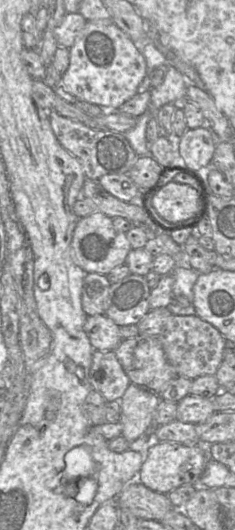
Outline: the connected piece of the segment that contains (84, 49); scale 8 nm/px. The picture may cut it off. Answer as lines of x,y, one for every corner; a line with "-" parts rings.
112,20
87,21
69,49
70,62
60,85
77,100
117,110
138,93
146,76
146,61
134,41

